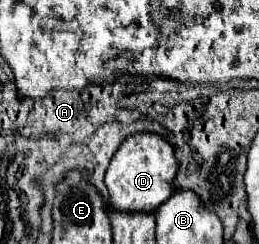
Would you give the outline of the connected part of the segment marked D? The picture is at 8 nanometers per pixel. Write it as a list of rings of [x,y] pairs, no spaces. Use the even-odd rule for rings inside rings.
[[[131,134],[111,158],[105,174],[109,188],[109,206],[121,212],[155,212],[175,190],[173,182],[177,176],[179,162],[173,146],[159,134]]]

